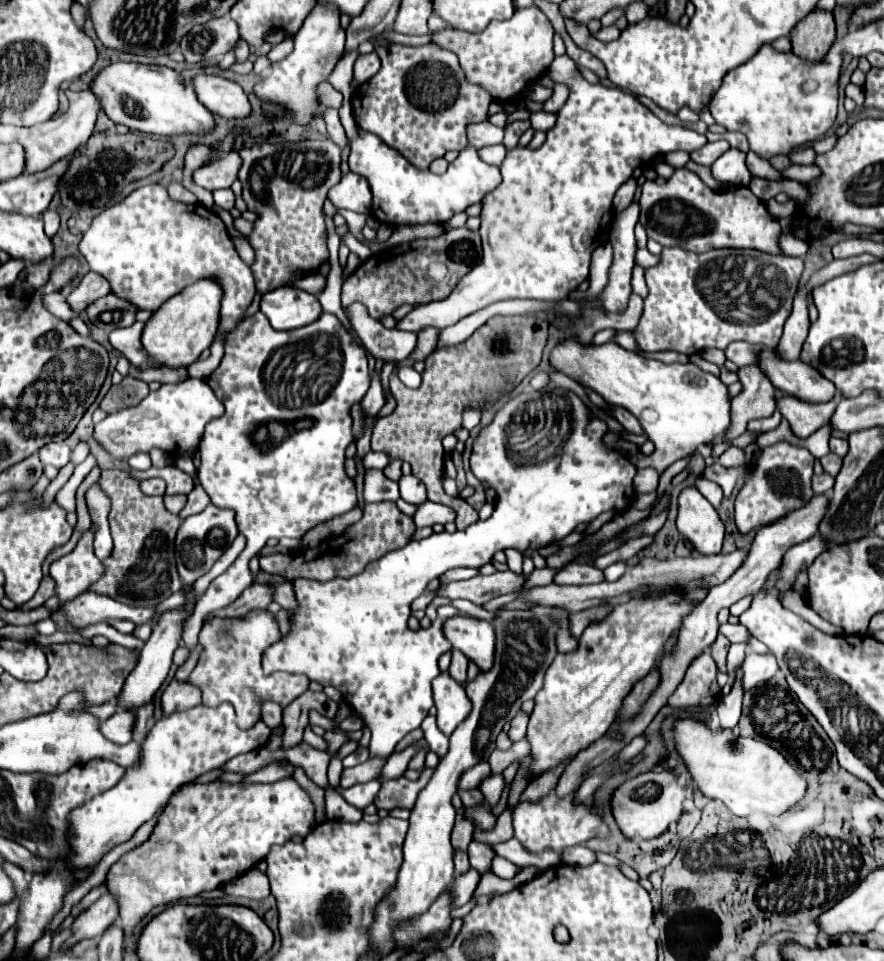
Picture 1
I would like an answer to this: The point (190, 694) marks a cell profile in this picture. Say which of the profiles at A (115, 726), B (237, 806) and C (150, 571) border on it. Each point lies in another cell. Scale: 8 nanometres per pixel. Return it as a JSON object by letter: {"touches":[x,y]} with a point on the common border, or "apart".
{"A":"apart","B":"apart","C":"apart"}

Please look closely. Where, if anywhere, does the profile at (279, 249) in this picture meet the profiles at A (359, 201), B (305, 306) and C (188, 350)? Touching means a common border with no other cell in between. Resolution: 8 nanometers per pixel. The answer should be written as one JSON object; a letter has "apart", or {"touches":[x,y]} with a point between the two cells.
{"A":{"touches":[333,185]},"B":{"touches":[277,287]},"C":"apart"}

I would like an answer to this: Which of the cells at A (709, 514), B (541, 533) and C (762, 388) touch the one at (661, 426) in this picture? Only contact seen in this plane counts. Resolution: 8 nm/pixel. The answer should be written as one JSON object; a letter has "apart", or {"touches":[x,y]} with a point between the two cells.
{"A":"apart","B":{"touches":[632,463]},"C":{"touches":[731,417]}}

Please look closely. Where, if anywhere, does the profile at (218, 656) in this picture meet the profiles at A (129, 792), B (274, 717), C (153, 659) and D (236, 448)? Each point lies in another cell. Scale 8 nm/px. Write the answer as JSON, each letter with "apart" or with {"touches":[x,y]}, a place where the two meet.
{"A":{"touches":[234,714]},"B":{"touches":[266,702]},"C":"apart","D":{"touches":[200,629]}}

